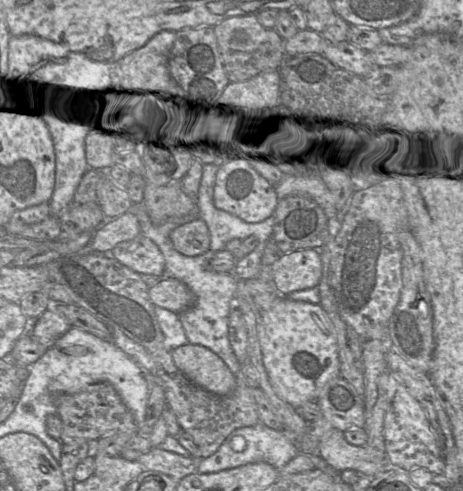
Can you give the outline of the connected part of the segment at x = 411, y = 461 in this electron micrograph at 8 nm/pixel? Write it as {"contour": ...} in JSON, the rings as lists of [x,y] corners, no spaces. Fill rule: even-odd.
{"contour":[[[388,368],[379,377],[379,388],[385,402],[383,430],[389,464],[407,473],[414,468],[425,468],[433,475],[444,474],[444,461],[436,436],[419,402]]]}

